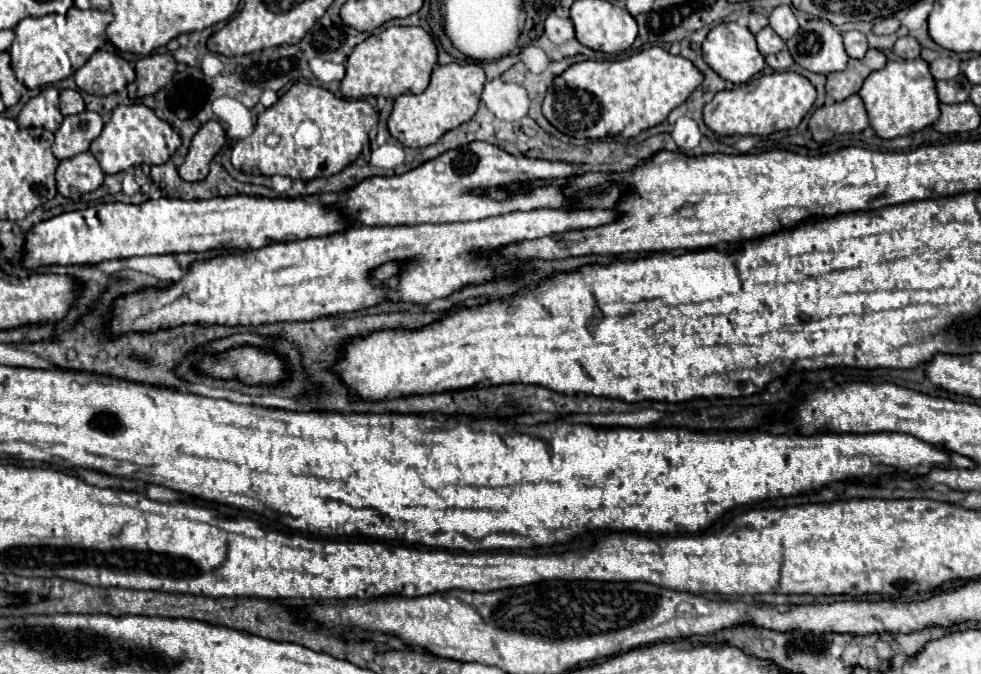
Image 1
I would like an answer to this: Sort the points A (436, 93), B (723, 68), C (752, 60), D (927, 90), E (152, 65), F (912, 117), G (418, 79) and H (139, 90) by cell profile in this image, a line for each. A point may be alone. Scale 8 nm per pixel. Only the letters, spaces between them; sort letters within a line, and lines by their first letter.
A
B C
D F
E H
G

